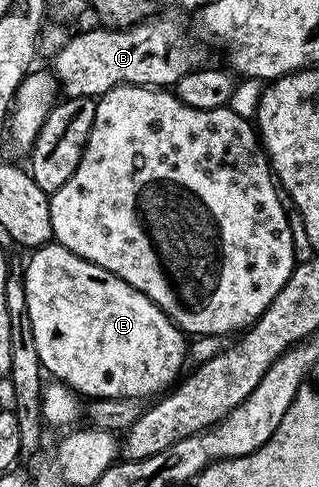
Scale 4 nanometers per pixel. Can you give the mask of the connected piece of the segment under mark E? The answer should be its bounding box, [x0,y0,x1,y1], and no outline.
[22,241,189,401]

